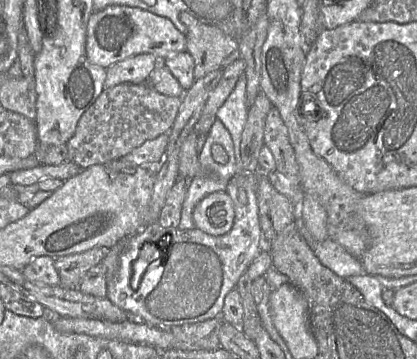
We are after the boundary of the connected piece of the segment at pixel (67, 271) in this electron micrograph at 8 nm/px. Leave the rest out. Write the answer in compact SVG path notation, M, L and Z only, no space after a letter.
M94 247L84 252L55 259L55 267L60 276L59 286L65 289L78 289L85 273L101 263L105 254L105 248Z

